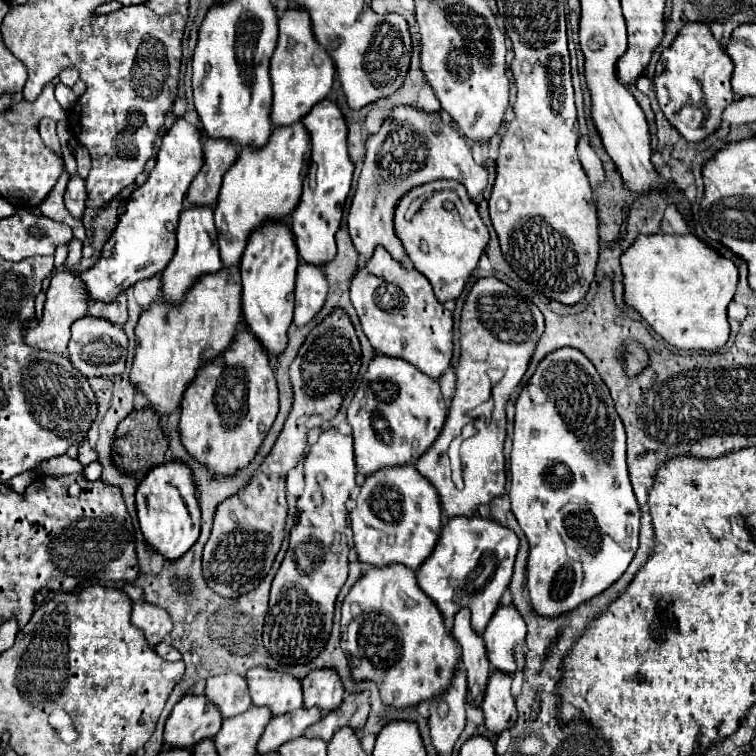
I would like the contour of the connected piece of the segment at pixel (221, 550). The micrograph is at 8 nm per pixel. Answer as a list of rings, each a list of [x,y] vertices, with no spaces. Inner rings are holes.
[[[335,308],[305,338],[289,368],[289,378],[293,386],[293,408],[285,420],[281,436],[273,444],[269,456],[265,456],[265,460],[261,462],[259,472],[255,472],[237,494],[223,500],[215,510],[213,530],[203,550],[203,576],[213,592],[227,598],[237,598],[241,594],[251,592],[269,572],[285,536],[283,526],[287,518],[287,470],[291,470],[303,458],[303,452],[307,448],[307,432],[315,426],[321,426],[337,414],[343,396],[349,392],[359,372],[359,358],[361,348],[355,328],[349,316],[341,312],[341,308]],[[235,534],[267,538],[231,538]]]

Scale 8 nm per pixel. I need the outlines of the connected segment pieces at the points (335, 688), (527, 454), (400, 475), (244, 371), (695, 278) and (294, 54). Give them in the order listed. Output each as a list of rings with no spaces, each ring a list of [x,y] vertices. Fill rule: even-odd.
[[[317,668],[311,670],[303,678],[303,694],[305,694],[305,708],[317,706],[323,712],[335,710],[343,698],[345,698],[345,688],[341,684],[341,678],[333,668]]]
[[[557,348],[557,350],[549,352],[549,356],[545,356],[539,362],[539,366],[537,366],[535,374],[529,378],[527,386],[523,386],[523,390],[515,402],[515,430],[513,430],[513,450],[511,450],[509,468],[511,468],[511,488],[509,488],[511,510],[529,540],[527,588],[529,588],[533,610],[541,616],[559,616],[563,612],[577,608],[579,604],[587,602],[589,598],[597,596],[605,588],[609,588],[631,564],[635,550],[637,550],[637,536],[639,536],[639,506],[637,506],[637,500],[635,500],[635,494],[633,494],[633,488],[629,482],[629,474],[627,474],[627,464],[625,464],[625,430],[623,430],[621,418],[615,410],[609,388],[601,380],[593,362],[589,362],[589,358],[583,352],[579,352],[577,348]],[[529,386],[541,388],[541,392],[545,394],[543,404],[535,404],[531,400]]]
[[[403,464],[403,468],[385,468],[367,476],[349,518],[361,562],[373,566],[401,562],[407,568],[417,570],[439,538],[443,514],[437,490],[415,470],[415,464]]]
[[[241,326],[233,344],[217,360],[209,360],[197,370],[197,380],[189,384],[181,400],[181,440],[191,456],[209,466],[213,474],[235,474],[249,464],[267,436],[279,410],[277,382],[269,362],[269,352],[253,340],[253,332]]]
[[[651,234],[639,236],[621,256],[625,304],[641,314],[641,318],[671,346],[679,350],[709,350],[715,352],[725,346],[729,338],[727,306],[737,286],[737,266],[705,246],[695,236],[677,234]]]
[[[291,6],[279,18],[279,40],[271,56],[271,82],[273,82],[273,126],[289,126],[301,120],[319,100],[323,100],[333,86],[333,60],[313,40],[313,26],[303,8]]]

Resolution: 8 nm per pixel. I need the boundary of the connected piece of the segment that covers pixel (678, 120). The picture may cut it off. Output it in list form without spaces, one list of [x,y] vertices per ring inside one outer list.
[[[687,24],[675,42],[661,54],[655,72],[657,102],[669,124],[687,142],[701,142],[721,126],[723,110],[735,100],[731,76],[731,58],[705,24]]]

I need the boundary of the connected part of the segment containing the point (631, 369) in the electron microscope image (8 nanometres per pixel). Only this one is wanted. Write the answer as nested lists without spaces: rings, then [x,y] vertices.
[[[639,344],[627,346],[627,348],[629,348],[629,352],[625,354],[625,358],[627,358],[625,370],[629,376],[633,376],[633,374],[639,374],[647,366],[647,352]]]

